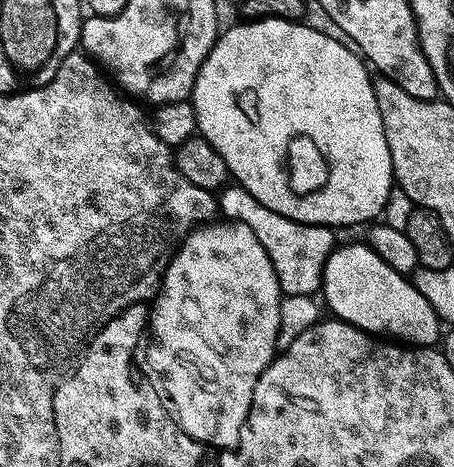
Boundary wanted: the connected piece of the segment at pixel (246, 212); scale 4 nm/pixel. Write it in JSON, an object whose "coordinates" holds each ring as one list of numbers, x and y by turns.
{"coordinates":[[237,186,227,187,221,193,220,212,227,221,248,226,248,230,252,230,252,234,260,238,260,246,268,250,268,258,272,258,278,281,286,296,317,297,321,293,322,272,336,247,335,229,292,222,276,214,276,210,268,210,268,206,256,202,252,194]]}

